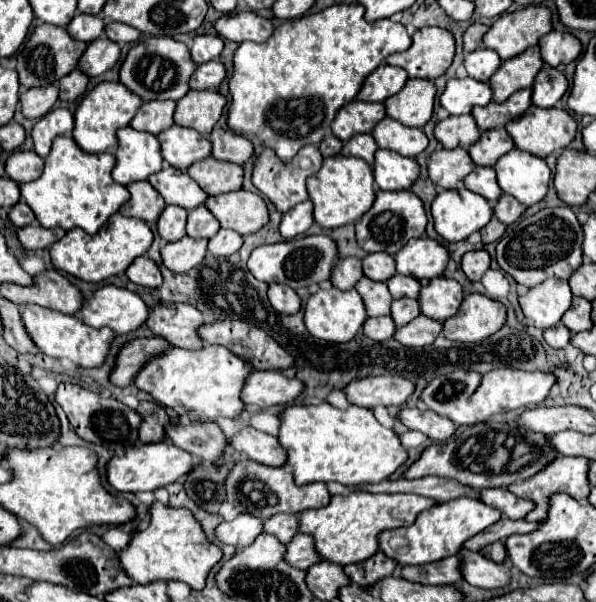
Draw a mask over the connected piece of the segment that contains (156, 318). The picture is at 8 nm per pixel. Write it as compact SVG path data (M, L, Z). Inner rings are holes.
M156 303L146 319L146 325L156 337L182 349L198 349L204 345L196 333L202 323L202 313L188 303Z

